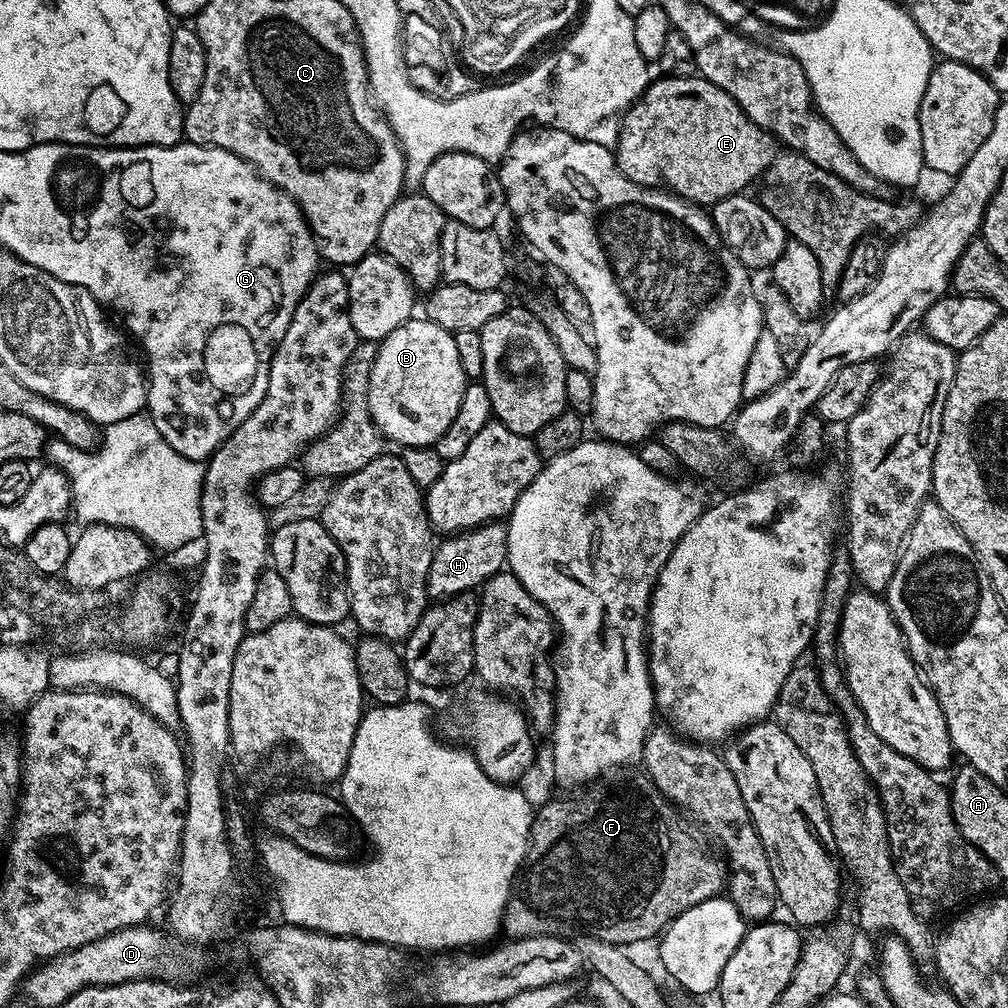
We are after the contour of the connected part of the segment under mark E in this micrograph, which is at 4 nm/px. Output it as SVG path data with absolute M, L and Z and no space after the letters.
M665 76L653 79L639 100L624 113L620 122L620 136L616 139L614 155L616 167L630 182L643 188L667 190L674 196L697 206L711 206L745 191L747 184L761 179L778 155L775 136L763 132L714 82L703 76Z

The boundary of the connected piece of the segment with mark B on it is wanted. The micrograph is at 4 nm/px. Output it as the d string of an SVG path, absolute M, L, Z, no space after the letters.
M427 318L419 319L405 321L379 341L366 393L380 435L404 448L429 447L446 434L446 426L462 406L466 383L453 333Z

